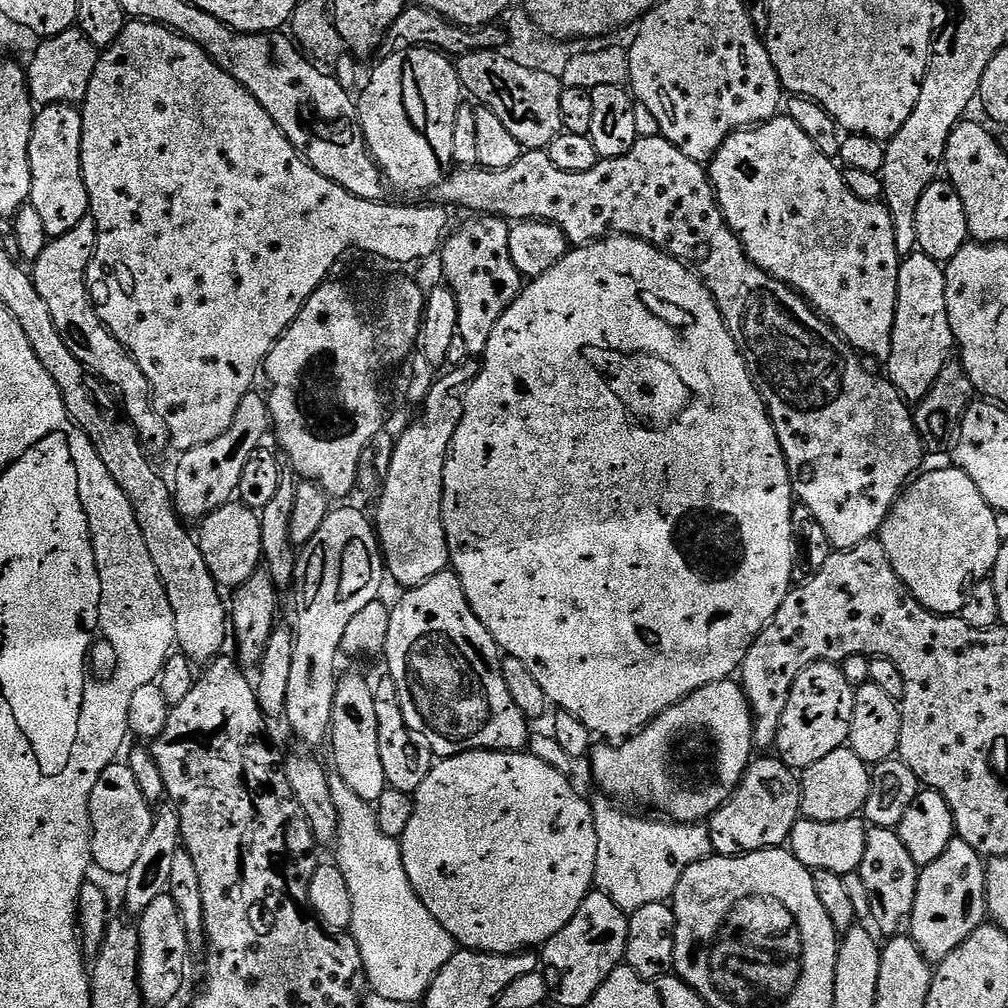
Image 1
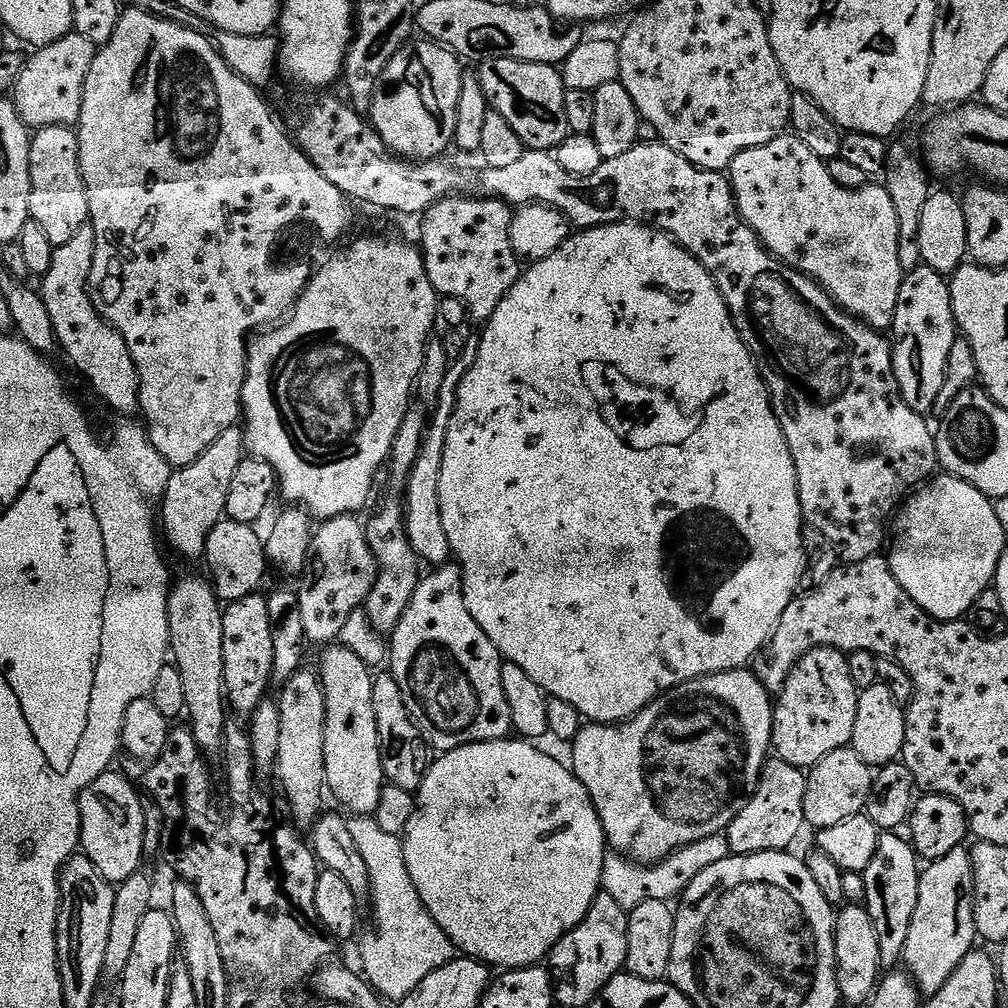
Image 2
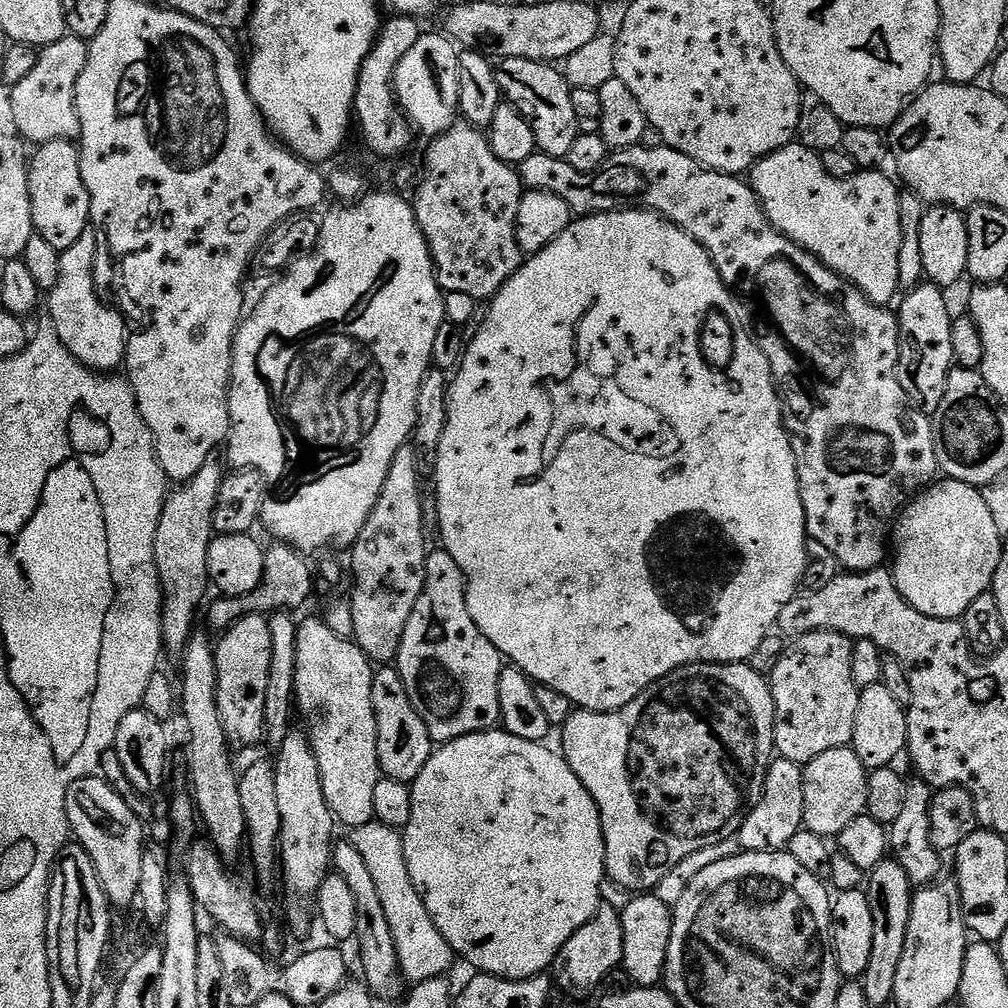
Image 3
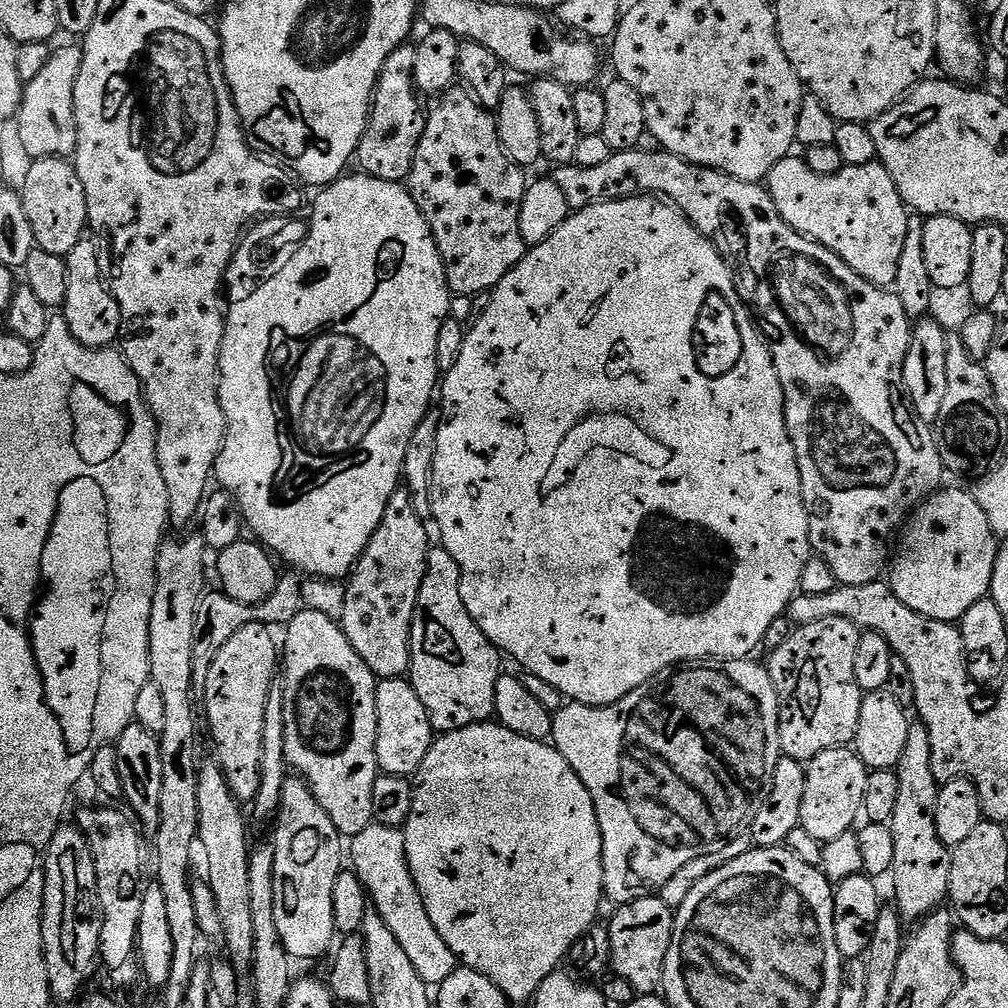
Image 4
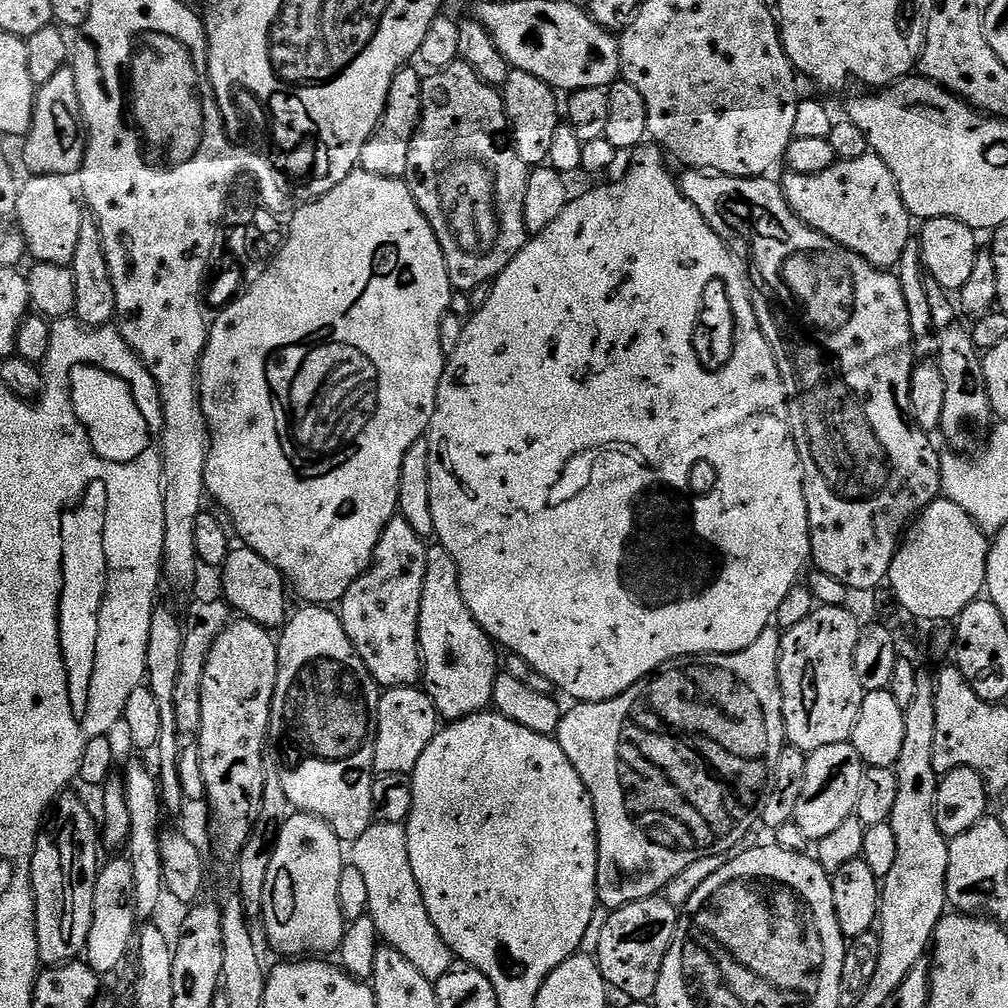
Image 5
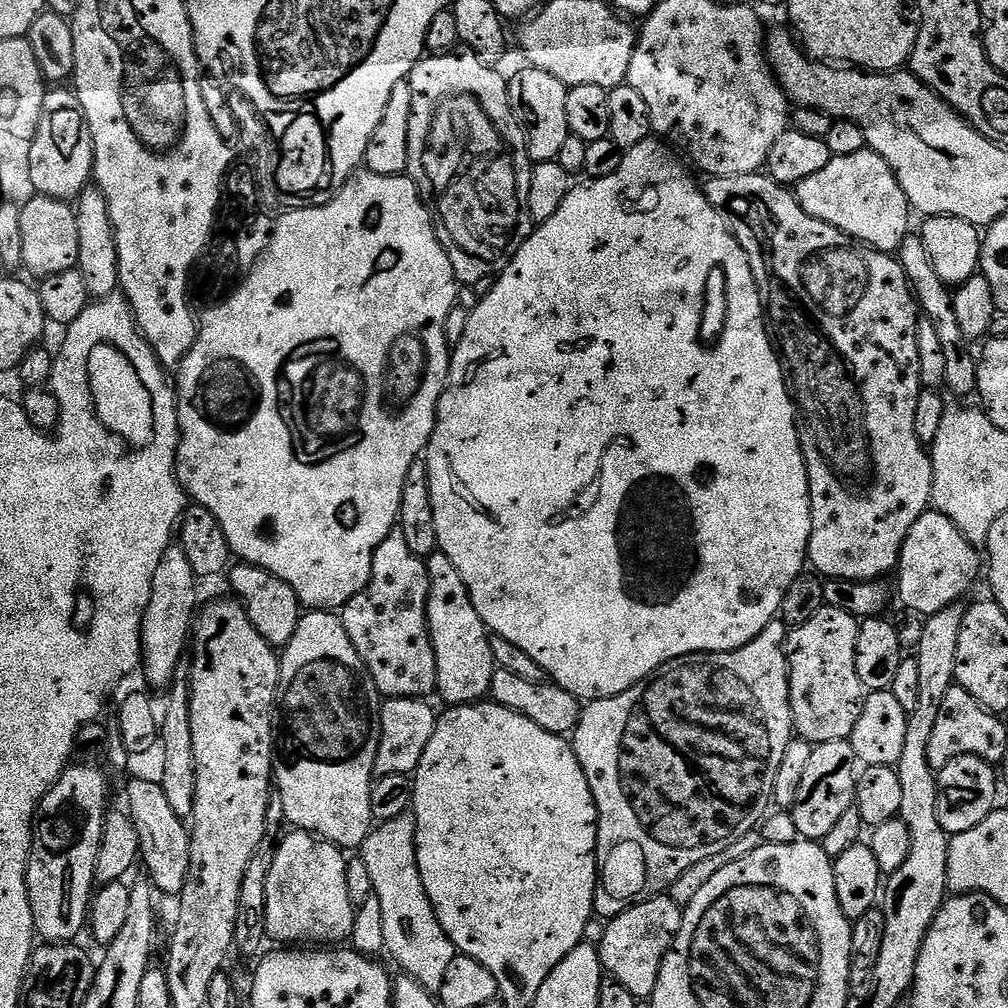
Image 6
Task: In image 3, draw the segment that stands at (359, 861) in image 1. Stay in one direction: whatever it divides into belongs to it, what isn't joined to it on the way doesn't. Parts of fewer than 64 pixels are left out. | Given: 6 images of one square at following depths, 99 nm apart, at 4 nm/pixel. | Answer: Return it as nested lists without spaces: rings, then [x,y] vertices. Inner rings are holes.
[[[373,822],[355,829],[350,839],[354,846],[358,846],[370,875],[374,877],[378,894],[382,897],[386,922],[390,922],[390,934],[394,934],[394,946],[398,950],[401,976],[409,985],[441,979],[448,974],[444,972],[451,970],[454,953],[446,938],[442,938],[438,926],[434,926],[434,918],[430,918],[430,910],[426,910],[426,902],[422,902],[414,882],[410,882],[403,835],[397,829]]]

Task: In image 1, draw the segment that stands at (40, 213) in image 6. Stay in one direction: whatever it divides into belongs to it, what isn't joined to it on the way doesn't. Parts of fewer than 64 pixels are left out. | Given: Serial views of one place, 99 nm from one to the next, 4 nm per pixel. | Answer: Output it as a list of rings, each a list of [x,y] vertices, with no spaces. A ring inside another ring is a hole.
[[[45,104],[35,113],[30,134],[30,174],[32,194],[30,207],[38,210],[42,226],[50,238],[70,234],[78,222],[90,214],[88,191],[82,178],[82,122],[81,109],[71,104]]]

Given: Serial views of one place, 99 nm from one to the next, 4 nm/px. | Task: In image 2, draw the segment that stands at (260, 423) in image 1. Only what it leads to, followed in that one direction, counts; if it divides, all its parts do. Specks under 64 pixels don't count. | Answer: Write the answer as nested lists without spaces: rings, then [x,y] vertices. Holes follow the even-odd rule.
[[[243,427],[226,430],[214,446],[210,446],[194,462],[172,473],[162,497],[162,507],[158,516],[164,519],[162,536],[180,556],[188,560],[200,560],[206,550],[210,530],[218,521],[225,519],[226,498],[230,495],[230,486],[234,483],[234,474],[238,466],[246,459],[246,445]]]

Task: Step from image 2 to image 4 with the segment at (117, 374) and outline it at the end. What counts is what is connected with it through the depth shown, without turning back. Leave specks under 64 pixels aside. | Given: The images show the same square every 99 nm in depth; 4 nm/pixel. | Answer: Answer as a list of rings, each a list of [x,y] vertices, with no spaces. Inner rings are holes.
[[[85,234],[66,258],[66,298],[62,305],[62,315],[66,318],[66,326],[70,326],[70,334],[74,334],[82,346],[110,348],[121,339],[120,307],[112,296],[111,287],[100,274],[96,241],[91,235]]]

